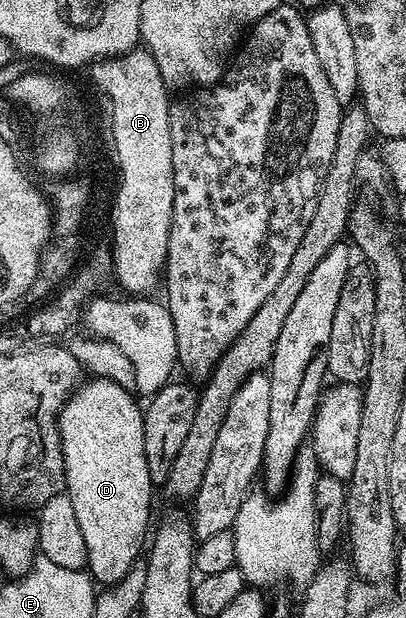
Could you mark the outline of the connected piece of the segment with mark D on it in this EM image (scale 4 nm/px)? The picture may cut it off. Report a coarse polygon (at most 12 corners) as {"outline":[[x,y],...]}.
{"outline":[[133,391],[58,416],[64,492],[102,586],[139,561],[156,488]]}

